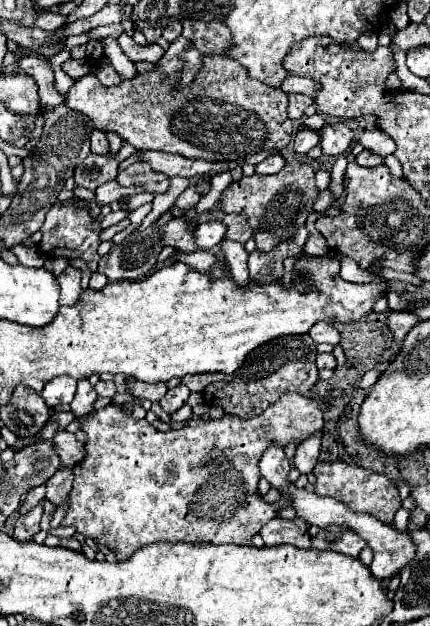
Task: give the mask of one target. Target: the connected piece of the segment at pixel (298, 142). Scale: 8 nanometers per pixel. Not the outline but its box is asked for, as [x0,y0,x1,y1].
[293,129,319,153]

